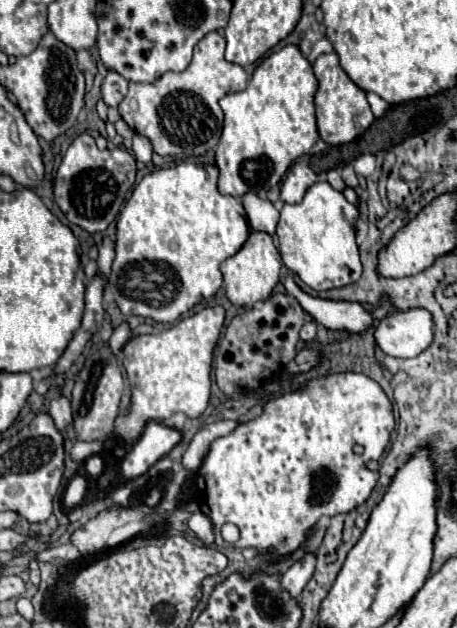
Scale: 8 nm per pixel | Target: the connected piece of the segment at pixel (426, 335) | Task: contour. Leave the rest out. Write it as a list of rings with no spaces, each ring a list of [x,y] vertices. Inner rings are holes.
[[[423,307],[391,313],[375,329],[375,341],[391,357],[417,357],[433,343],[433,325]]]

